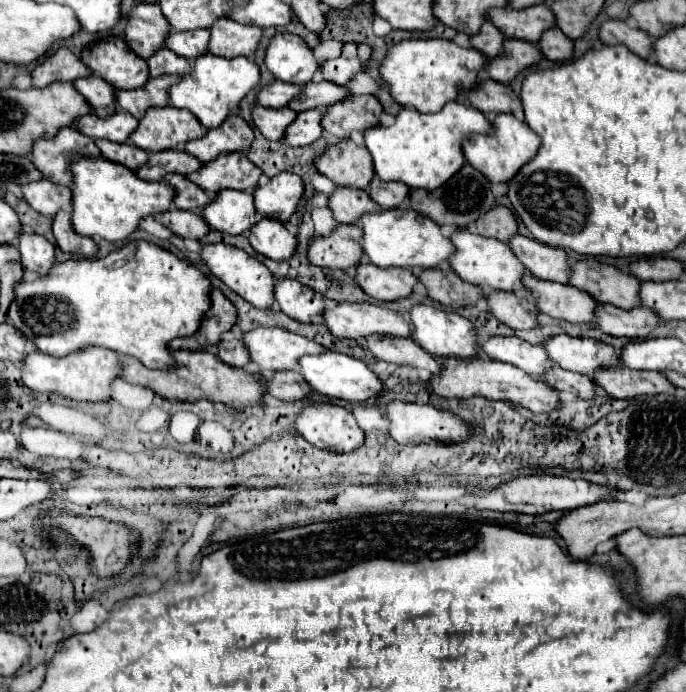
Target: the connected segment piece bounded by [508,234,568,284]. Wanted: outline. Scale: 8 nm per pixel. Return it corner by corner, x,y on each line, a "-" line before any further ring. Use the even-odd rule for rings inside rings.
516,234
508,242
514,256
524,264
528,272
532,272
540,280
552,280
566,284
568,282
568,260
566,252
560,248
544,246
528,236

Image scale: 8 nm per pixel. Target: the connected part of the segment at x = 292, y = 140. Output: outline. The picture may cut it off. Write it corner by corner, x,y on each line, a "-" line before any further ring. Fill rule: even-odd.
320,110
300,112
294,118
294,122
286,128
286,134
284,134
282,142
288,144
288,146
306,146
306,144
312,144
322,134
320,118
322,118

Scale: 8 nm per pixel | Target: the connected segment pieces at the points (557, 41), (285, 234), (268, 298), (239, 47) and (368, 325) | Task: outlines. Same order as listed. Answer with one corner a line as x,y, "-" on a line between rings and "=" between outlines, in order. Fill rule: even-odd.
548,28
548,30
544,30
544,34
540,36
540,42
536,46
540,48
544,58
558,62
558,60
566,60
572,56
574,42
568,36
564,36
558,28
=
272,218
258,220
246,232
246,236
258,254
272,260
290,258
296,248
296,236
288,232
280,220
272,220
=
202,244
202,252
200,252
202,262
206,264
206,268
220,278
230,290
234,290
238,296
242,296
246,302
250,302
256,308
270,308
274,302
272,296
272,284
274,284
274,276
272,272
260,264
256,258
248,256
244,250
228,246
228,244
=
220,18
212,22
210,28
210,44
208,52
224,58
236,58
236,56
254,56
254,50
260,42
260,28
240,24
228,18
=
336,302
322,312
322,320
334,336
352,338
356,342
372,334
410,336
410,324
402,316
368,302

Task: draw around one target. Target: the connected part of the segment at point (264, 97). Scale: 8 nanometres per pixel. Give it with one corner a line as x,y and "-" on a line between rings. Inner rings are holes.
274,80
258,92
258,104
266,108
284,108
292,98
298,96
298,92
300,88
296,84

